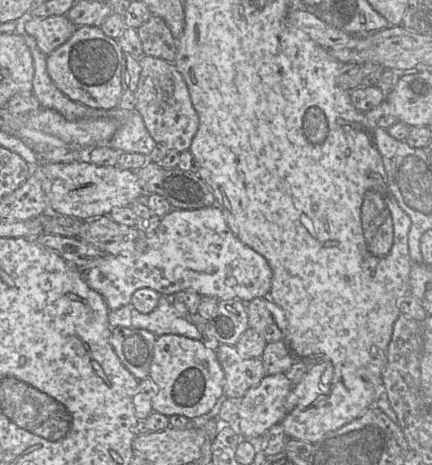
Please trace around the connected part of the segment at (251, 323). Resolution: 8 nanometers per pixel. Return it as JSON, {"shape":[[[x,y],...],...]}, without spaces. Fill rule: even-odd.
{"shape":[[[269,297],[247,303],[248,327],[259,333],[267,343],[284,340],[287,320],[283,310]]]}

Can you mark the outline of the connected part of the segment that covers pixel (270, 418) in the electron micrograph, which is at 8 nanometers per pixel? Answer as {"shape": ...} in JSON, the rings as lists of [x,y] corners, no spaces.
{"shape":[[[284,373],[266,375],[239,400],[238,433],[258,441],[269,428],[281,423],[286,400],[294,385]]]}

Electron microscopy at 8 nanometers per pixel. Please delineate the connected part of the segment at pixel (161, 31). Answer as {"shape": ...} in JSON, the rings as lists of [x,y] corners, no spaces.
{"shape":[[[152,15],[150,19],[137,29],[144,54],[158,57],[172,63],[176,57],[176,40],[165,21]]]}

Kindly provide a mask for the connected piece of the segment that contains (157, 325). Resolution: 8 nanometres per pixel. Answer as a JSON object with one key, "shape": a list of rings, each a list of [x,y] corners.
{"shape":[[[162,296],[157,307],[150,313],[140,313],[132,307],[132,328],[146,329],[156,337],[174,334],[196,340],[204,340],[204,335],[190,318],[183,317],[173,306],[171,299]]]}

